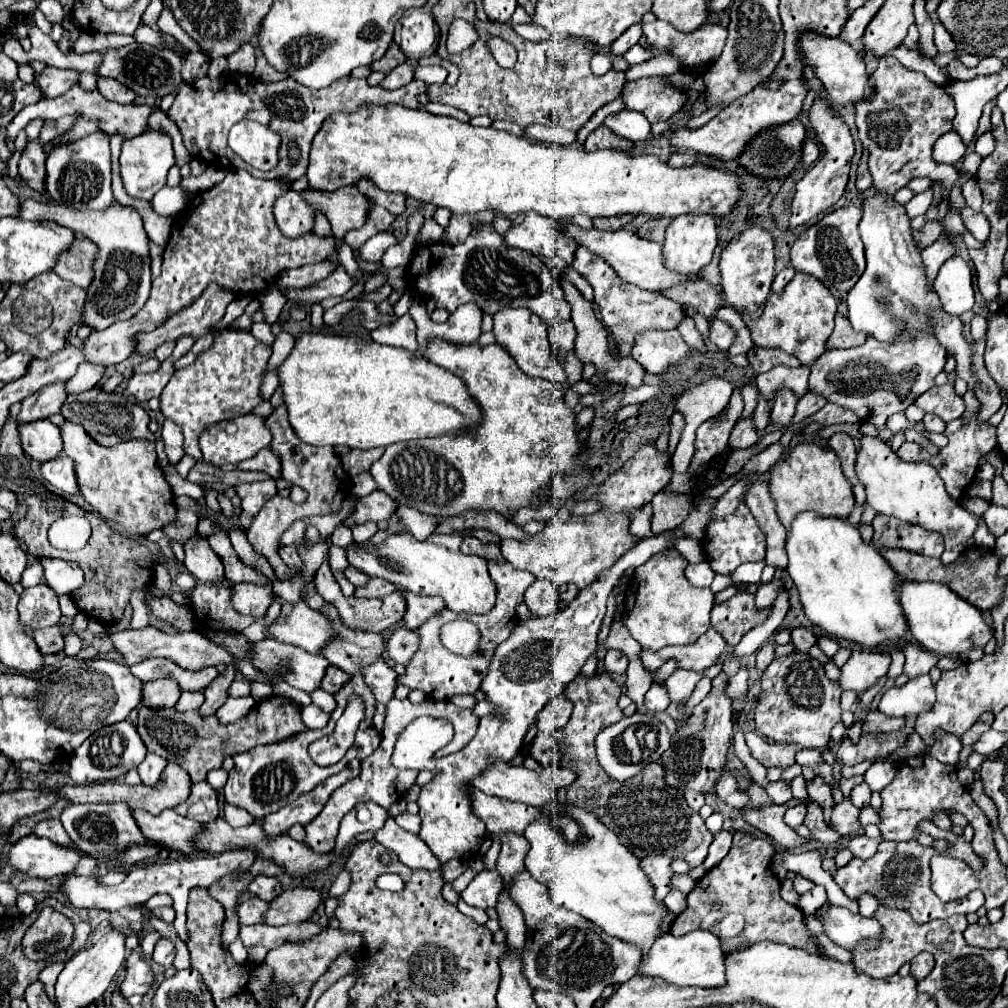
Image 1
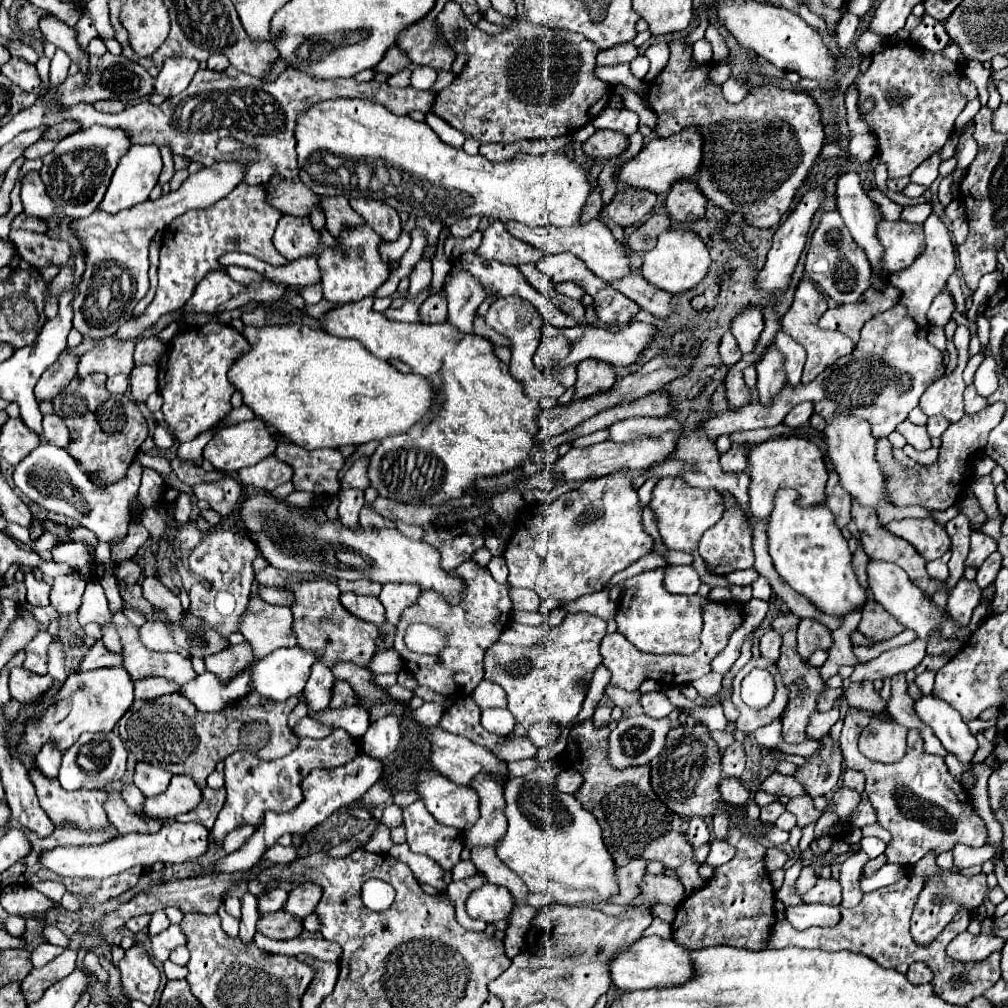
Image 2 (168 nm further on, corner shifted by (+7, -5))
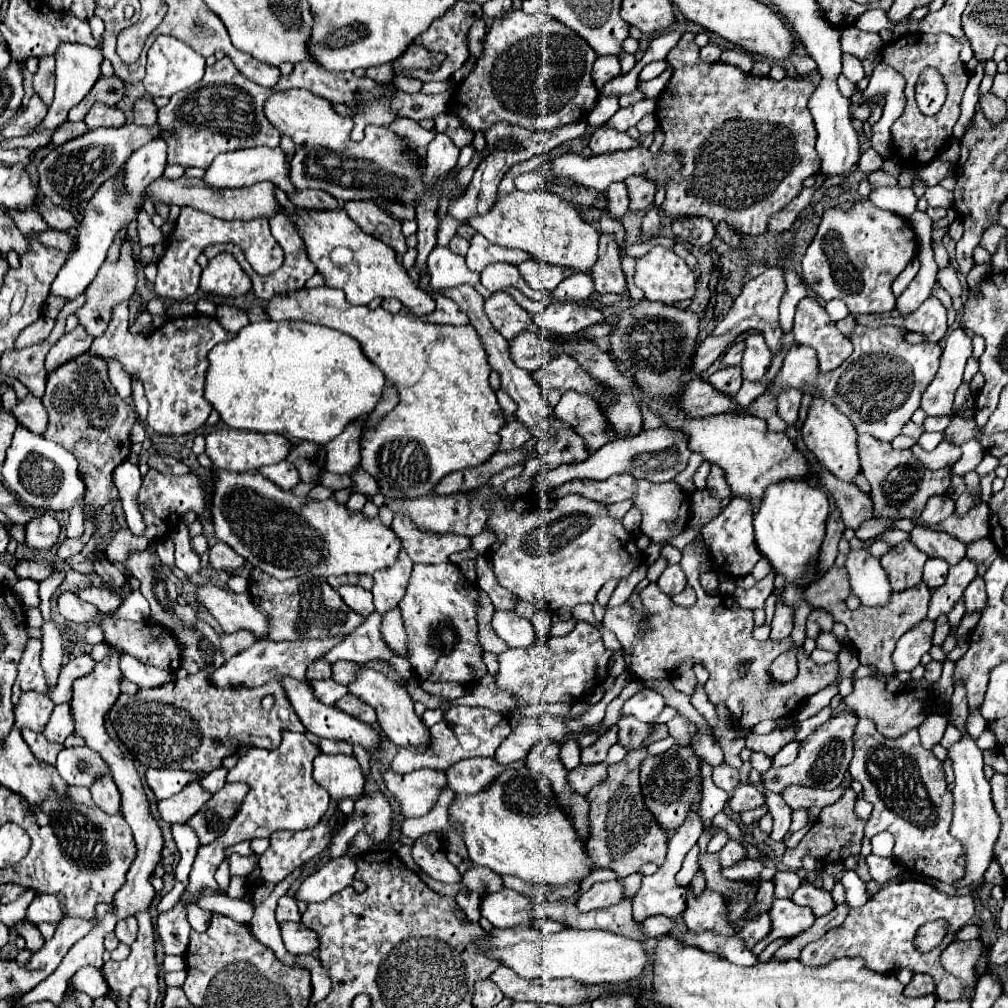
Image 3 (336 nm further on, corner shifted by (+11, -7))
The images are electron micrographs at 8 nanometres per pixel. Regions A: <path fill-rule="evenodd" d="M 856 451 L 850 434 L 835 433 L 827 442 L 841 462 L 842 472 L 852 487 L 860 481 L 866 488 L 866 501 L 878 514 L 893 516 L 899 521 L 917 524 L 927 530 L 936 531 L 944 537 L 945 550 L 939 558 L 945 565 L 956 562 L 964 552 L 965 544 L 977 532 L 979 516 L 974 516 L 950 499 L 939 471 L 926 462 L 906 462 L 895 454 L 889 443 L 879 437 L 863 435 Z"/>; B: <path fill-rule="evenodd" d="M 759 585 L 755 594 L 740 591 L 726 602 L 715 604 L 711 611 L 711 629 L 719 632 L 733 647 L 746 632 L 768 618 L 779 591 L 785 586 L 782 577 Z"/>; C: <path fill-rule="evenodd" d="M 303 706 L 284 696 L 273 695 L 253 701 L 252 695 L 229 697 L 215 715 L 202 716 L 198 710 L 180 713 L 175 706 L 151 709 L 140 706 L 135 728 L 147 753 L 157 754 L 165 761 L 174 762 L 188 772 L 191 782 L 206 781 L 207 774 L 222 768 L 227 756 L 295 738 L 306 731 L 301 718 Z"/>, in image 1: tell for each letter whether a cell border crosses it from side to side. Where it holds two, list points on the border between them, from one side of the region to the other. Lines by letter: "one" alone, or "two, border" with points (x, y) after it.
A: two, border (857, 451), (855, 453), (854, 470), (858, 481)
B: two, border (755, 594), (754, 606), (758, 610), (769, 609)
C: two, border (254, 702), (248, 711), (235, 721), (222, 723), (215, 714)

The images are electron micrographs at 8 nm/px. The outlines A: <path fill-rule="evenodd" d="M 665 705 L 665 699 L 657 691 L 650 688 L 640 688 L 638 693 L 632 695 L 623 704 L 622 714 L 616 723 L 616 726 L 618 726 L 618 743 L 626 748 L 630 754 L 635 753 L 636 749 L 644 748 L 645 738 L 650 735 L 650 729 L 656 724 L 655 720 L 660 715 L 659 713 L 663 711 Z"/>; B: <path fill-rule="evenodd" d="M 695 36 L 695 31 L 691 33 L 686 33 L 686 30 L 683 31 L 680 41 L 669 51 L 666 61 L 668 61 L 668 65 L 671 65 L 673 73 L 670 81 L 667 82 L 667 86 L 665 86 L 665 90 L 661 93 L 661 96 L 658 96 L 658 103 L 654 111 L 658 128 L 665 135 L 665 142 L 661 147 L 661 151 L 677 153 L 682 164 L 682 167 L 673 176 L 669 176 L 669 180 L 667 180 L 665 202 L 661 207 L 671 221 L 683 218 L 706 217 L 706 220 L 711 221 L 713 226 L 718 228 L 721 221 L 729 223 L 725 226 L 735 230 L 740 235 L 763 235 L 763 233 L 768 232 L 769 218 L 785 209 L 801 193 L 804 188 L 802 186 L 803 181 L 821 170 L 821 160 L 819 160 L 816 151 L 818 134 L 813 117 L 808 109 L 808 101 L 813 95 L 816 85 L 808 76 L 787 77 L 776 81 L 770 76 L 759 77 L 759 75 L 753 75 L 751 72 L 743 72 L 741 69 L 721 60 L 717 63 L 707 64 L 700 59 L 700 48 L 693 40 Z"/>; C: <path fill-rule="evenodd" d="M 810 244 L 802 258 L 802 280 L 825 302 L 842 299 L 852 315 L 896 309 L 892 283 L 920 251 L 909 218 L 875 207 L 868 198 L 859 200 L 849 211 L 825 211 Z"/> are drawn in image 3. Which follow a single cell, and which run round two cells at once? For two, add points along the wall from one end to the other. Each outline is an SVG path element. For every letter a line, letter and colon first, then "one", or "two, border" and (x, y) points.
A: two, border (621, 716), (632, 714), (640, 720), (653, 724)
B: one
C: one

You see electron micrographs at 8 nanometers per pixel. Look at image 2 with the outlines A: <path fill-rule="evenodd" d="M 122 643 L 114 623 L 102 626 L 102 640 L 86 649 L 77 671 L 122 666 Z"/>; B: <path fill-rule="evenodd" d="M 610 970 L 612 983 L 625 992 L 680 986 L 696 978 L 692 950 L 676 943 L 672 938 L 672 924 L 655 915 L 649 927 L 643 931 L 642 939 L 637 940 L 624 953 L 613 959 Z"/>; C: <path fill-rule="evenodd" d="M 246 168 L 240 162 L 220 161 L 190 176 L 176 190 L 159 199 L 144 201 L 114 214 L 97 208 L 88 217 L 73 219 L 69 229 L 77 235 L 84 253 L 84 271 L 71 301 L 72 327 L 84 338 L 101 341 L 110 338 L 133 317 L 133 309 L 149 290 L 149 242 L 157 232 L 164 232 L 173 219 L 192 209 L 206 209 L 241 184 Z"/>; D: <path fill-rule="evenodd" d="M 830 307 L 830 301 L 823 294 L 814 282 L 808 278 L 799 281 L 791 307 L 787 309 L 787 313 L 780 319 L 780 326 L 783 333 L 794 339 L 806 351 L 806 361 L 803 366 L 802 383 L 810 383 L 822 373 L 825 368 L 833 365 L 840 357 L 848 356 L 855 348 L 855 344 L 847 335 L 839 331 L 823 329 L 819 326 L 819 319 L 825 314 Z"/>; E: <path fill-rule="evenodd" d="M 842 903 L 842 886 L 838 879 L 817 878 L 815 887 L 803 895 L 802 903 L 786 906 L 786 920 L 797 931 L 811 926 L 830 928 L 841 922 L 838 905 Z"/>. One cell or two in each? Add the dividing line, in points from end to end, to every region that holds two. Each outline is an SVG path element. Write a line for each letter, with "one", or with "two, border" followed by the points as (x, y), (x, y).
A: two, border (102, 639), (103, 644), (107, 648), (121, 654)
B: two, border (642, 936), (656, 935), (662, 938), (671, 938)
C: one
D: one
E: two, border (802, 902), (821, 902), (836, 906)

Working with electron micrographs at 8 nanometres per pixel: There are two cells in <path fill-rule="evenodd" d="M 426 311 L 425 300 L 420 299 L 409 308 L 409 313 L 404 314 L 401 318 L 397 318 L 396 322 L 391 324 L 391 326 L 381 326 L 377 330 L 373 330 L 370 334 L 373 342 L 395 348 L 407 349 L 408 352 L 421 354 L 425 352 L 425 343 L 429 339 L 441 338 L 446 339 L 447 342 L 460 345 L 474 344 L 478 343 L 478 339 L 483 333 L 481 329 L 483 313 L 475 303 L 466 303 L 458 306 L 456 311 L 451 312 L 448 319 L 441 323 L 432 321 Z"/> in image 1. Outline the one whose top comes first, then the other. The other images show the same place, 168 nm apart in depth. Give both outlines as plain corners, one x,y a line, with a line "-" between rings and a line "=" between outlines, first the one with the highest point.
425,300
415,302
409,313
417,326
418,351
425,352
425,343
432,338
446,339
454,344
478,343
483,333
481,326
483,320
482,310
475,303
466,303
458,306
455,312
451,312
445,322
436,323
426,313
=
410,313
397,318
391,326
381,326
370,334
373,342
389,345
395,348
407,349
408,352
417,353
417,326

